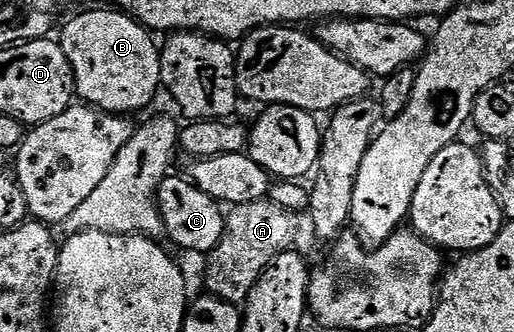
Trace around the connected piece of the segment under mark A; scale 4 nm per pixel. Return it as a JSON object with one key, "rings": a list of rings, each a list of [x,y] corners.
{"rings":[[[270,198],[232,206],[226,214],[226,230],[214,251],[206,256],[205,285],[210,296],[234,305],[244,304],[261,275],[281,254],[288,252],[299,233],[299,217],[278,207]]]}

